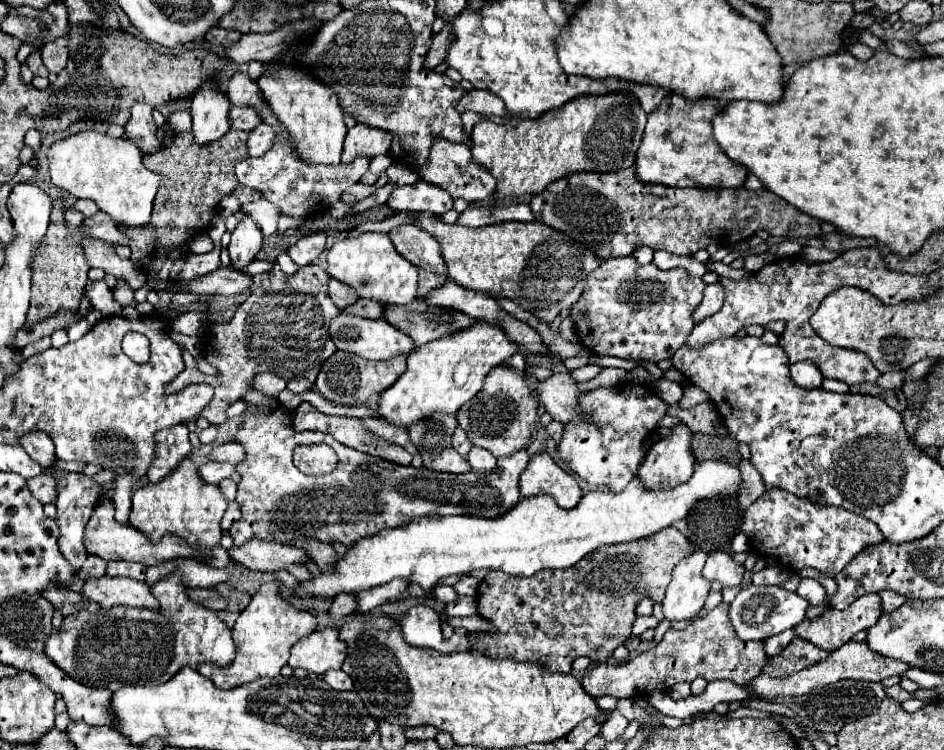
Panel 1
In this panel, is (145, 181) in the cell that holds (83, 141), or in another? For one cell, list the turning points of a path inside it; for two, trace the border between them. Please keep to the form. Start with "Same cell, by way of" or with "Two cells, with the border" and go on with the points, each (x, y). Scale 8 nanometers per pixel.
Same cell, by way of (112, 174)

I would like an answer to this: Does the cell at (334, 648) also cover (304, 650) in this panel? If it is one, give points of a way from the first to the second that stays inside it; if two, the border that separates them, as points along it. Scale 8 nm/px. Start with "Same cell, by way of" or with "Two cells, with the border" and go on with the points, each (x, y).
Same cell, by way of (319, 652)

